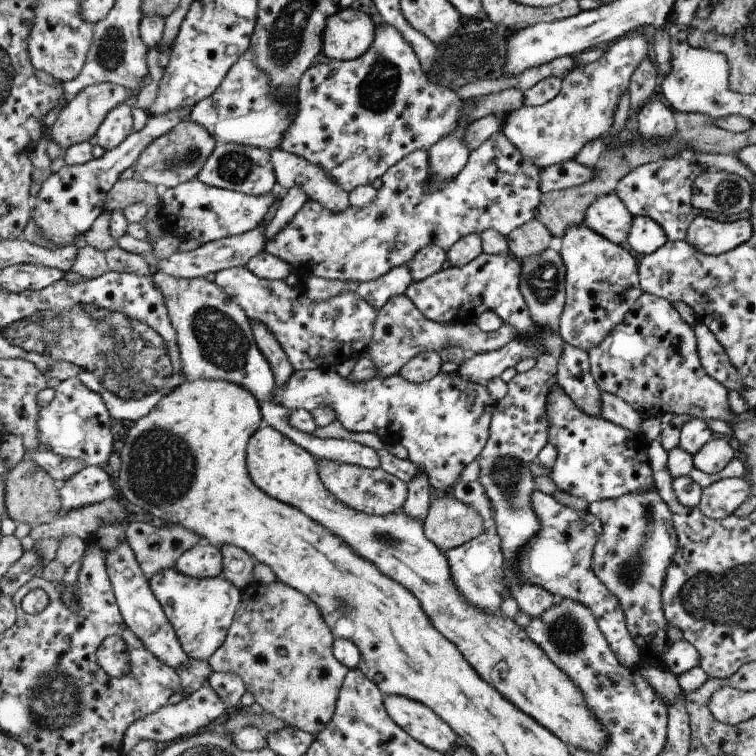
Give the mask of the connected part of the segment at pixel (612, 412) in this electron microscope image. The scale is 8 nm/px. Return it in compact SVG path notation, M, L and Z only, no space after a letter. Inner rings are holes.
M601 392L601 416L615 426L621 426L633 434L638 434L640 438L642 429L642 419L633 407L628 406L621 398L613 394Z

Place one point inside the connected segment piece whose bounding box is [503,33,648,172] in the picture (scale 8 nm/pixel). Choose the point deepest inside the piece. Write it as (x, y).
(551, 135)

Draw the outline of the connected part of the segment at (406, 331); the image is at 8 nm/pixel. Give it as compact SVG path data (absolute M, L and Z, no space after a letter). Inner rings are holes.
M406 294L395 296L378 310L378 321L374 325L374 338L371 340L368 357L379 368L377 377L389 378L401 373L403 366L423 352L441 352L443 348L458 346L466 354L480 354L503 349L509 342L518 338L515 326L505 324L494 333L484 332L475 323L439 323L427 319L413 300Z

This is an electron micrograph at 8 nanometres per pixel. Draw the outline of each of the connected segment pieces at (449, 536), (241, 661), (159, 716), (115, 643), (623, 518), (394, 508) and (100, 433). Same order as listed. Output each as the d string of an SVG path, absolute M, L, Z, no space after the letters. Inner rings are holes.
M448 491L432 502L424 527L427 538L447 552L481 536L485 520L485 512L459 501Z
M281 580L273 584L250 585L242 590L242 598L242 608L234 619L226 642L209 660L213 671L241 675L248 691L252 692L265 712L287 722L289 727L319 735L334 720L338 696L342 693L347 674L350 674L350 669L335 658L334 632L327 625L317 604Z
M207 684L194 694L184 699L175 705L167 705L163 709L157 710L150 717L143 718L141 721L135 722L129 730L127 730L126 740L124 742L123 753L130 754L133 748L141 744L143 740L151 740L151 742L171 744L175 740L179 741L181 738L193 736L203 730L207 730L211 722L215 722L219 716L223 716L225 712L229 711L225 702L219 698L219 694Z
M118 635L108 637L98 651L101 668L113 678L125 678L131 672L128 643Z
M649 488L643 494L627 494L611 500L594 501L589 503L586 510L591 510L590 514L595 514L595 518L603 522L603 538L599 538L599 546L594 546L594 574L599 574L599 578L611 586L610 594L615 594L614 598L623 602L623 610L627 610L626 630L635 634L639 651L644 651L644 647L650 649L660 662L661 652L669 648L669 643L659 590L677 547L671 512L659 498L656 488Z
M321 459L318 463L323 484L338 500L349 507L354 507L355 510L369 515L391 515L401 512L403 506L406 505L409 494L408 485L382 467L369 469L328 459Z
M79 377L69 378L56 387L55 398L40 412L39 430L43 450L55 451L63 458L85 462L85 466L105 466L115 448L109 407L101 394L90 390Z

